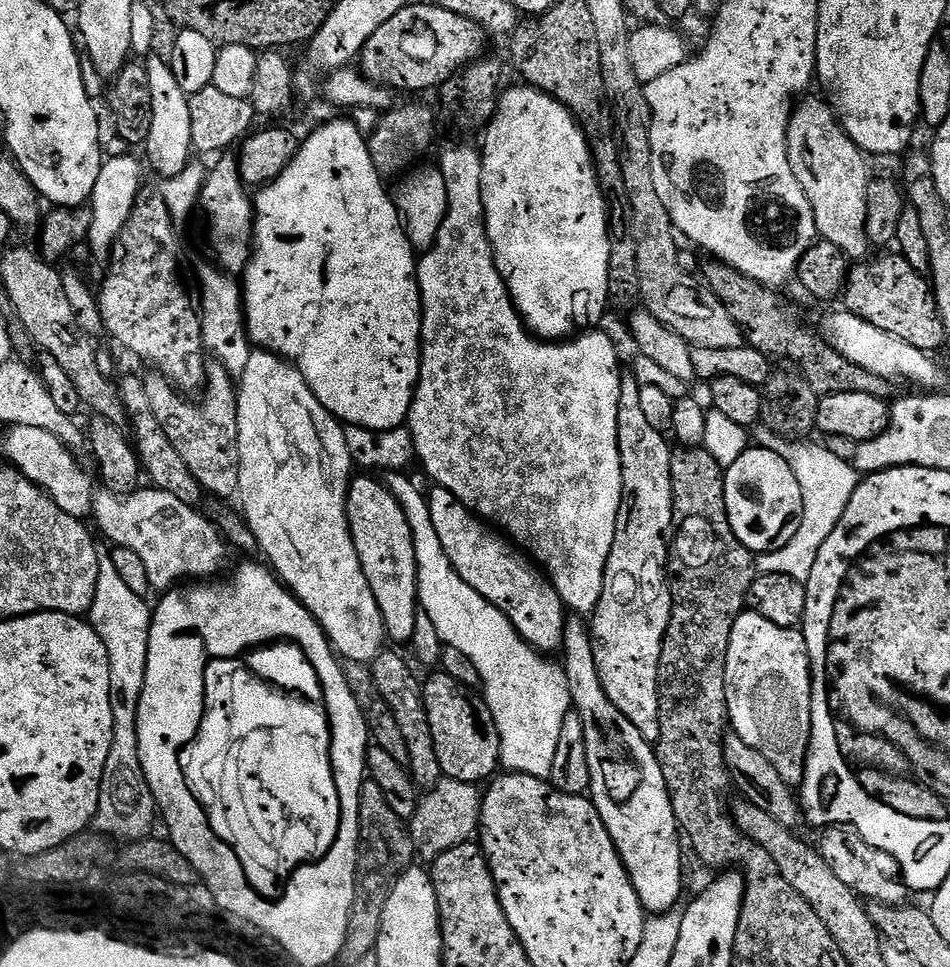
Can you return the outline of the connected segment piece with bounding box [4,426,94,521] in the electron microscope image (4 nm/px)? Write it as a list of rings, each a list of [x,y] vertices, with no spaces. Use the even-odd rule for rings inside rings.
[[[12,426],[7,432],[8,437],[4,440],[7,463],[38,485],[47,496],[51,496],[60,510],[87,521],[94,512],[94,487],[91,474],[76,461],[77,453],[50,434],[50,430],[38,430],[38,426]]]

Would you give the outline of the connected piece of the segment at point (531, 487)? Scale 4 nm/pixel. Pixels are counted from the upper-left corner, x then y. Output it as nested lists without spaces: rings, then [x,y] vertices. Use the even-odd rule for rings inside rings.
[[[456,144],[453,148],[448,148],[440,156],[438,167],[440,173],[446,178],[446,198],[448,199],[448,209],[446,210],[446,218],[442,222],[442,230],[438,230],[438,238],[432,247],[427,249],[419,257],[416,265],[416,280],[420,284],[420,380],[416,383],[416,393],[412,399],[412,408],[408,412],[406,427],[414,438],[414,446],[416,447],[416,460],[422,471],[429,476],[433,485],[450,490],[453,498],[464,505],[469,512],[475,512],[481,520],[489,525],[495,526],[507,539],[515,542],[539,567],[547,576],[552,589],[556,591],[562,598],[565,609],[571,610],[576,614],[591,614],[596,611],[598,602],[602,598],[602,590],[604,589],[604,571],[606,570],[606,562],[610,558],[610,550],[614,546],[614,534],[616,533],[616,523],[618,522],[618,514],[620,513],[620,499],[622,498],[622,462],[620,461],[620,443],[618,442],[618,398],[620,397],[620,378],[622,369],[620,369],[620,356],[616,353],[616,344],[604,332],[588,332],[585,336],[577,335],[575,338],[565,339],[563,342],[549,342],[537,338],[533,333],[528,331],[524,324],[520,311],[516,308],[516,304],[512,301],[512,296],[508,293],[508,288],[504,284],[504,279],[500,277],[500,271],[496,268],[496,255],[492,253],[492,243],[488,241],[488,231],[486,230],[486,222],[484,221],[484,207],[482,206],[482,162],[480,161],[481,153],[476,152],[468,144]]]

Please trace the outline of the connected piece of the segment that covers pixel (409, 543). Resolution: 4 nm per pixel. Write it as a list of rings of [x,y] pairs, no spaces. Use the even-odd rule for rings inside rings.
[[[360,474],[348,486],[348,525],[354,538],[354,550],[358,550],[358,562],[362,562],[362,570],[366,574],[366,582],[370,582],[370,590],[374,590],[374,602],[378,602],[378,610],[382,614],[384,630],[389,641],[407,645],[416,636],[416,559],[414,558],[414,538],[410,530],[410,522],[387,483],[375,480],[372,474]]]

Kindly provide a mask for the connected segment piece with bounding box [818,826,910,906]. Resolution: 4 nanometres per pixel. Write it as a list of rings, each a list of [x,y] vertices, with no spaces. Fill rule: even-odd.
[[[829,826],[819,833],[820,844],[818,851],[821,858],[834,870],[834,874],[843,882],[850,886],[850,890],[861,898],[867,898],[872,902],[882,904],[903,905],[907,896],[910,896],[910,889],[903,883],[900,876],[892,876],[892,867],[887,860],[890,854],[870,846],[851,826]]]

